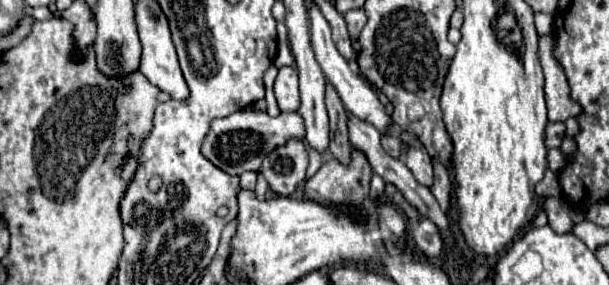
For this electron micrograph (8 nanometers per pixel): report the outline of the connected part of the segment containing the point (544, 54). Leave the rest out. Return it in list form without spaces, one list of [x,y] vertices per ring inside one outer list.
[[[539,37],[539,61],[545,75],[545,101],[549,121],[565,121],[567,117],[579,115],[579,105],[569,99],[569,87],[561,65],[551,55],[555,45],[555,37]]]

